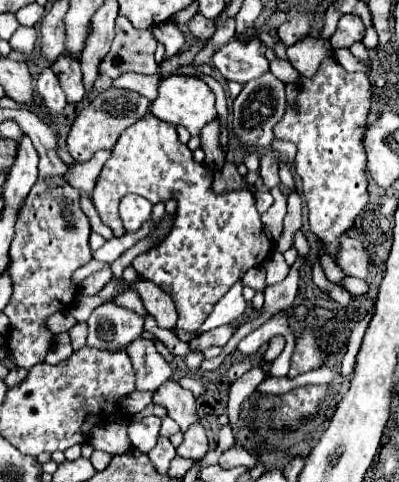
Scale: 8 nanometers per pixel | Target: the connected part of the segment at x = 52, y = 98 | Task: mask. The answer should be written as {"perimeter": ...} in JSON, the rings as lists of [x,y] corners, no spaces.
{"perimeter":[[[47,66],[41,70],[37,82],[35,82],[35,88],[39,92],[39,96],[43,98],[43,106],[45,110],[51,114],[51,116],[61,116],[63,114],[63,108],[67,106],[65,102],[65,94],[53,74],[53,70]]]}

